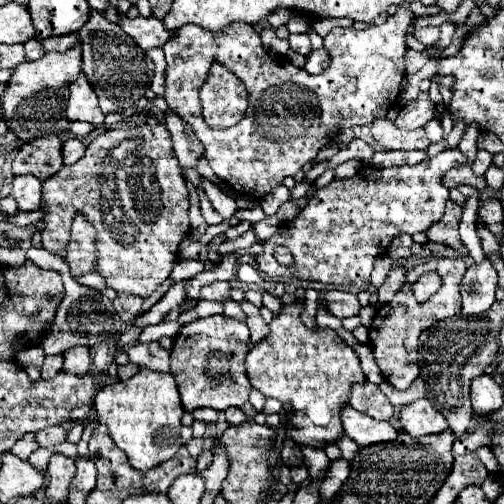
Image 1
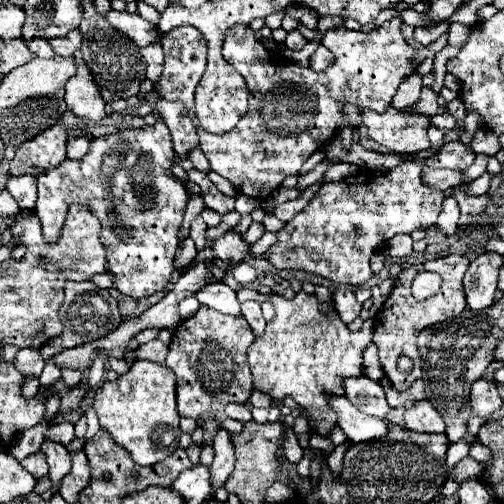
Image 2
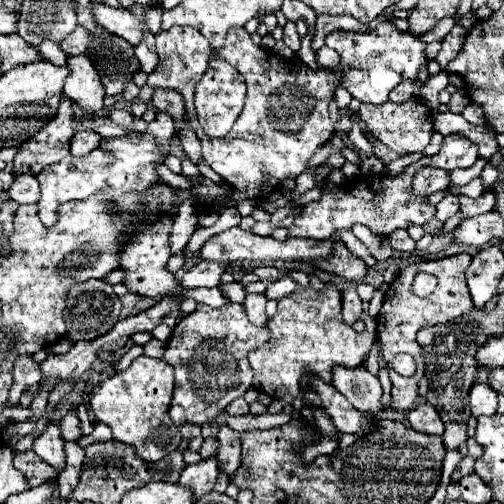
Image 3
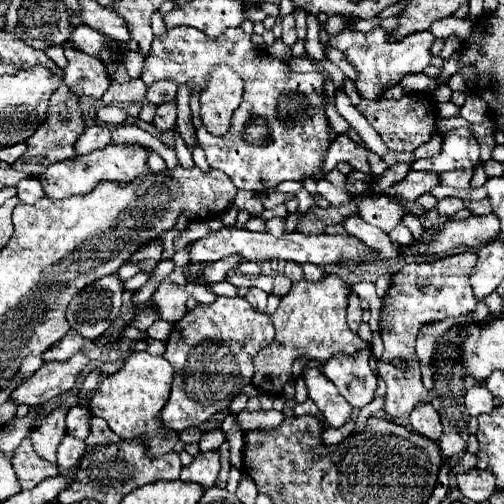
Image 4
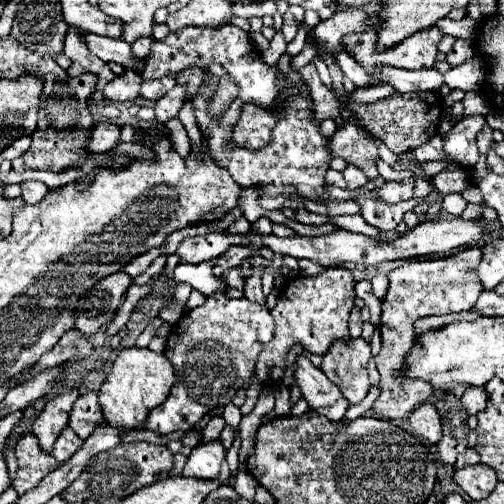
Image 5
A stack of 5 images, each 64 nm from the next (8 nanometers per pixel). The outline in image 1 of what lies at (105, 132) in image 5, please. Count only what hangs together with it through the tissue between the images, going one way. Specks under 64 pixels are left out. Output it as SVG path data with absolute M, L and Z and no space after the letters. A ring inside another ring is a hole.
M72 138L72 140L66 140L64 146L62 146L62 162L64 164L74 164L76 160L80 160L84 156L84 142L80 138Z

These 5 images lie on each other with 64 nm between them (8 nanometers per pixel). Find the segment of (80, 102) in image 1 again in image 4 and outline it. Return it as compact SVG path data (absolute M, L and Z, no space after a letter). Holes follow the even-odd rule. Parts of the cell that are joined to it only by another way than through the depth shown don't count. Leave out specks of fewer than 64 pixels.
M64 44L68 66L66 66L66 76L64 82L68 90L76 96L92 96L92 98L102 98L102 94L110 86L108 72L104 70L106 66L88 54L82 54L80 50L72 48L70 44Z

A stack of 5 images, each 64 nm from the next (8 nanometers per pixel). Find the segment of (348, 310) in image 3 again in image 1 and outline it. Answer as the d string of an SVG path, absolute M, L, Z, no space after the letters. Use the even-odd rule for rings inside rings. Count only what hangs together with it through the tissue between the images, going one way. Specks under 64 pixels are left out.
M330 290L324 296L324 306L330 314L336 318L348 318L348 316L358 316L360 312L360 302L356 294L352 292L342 292L342 290Z

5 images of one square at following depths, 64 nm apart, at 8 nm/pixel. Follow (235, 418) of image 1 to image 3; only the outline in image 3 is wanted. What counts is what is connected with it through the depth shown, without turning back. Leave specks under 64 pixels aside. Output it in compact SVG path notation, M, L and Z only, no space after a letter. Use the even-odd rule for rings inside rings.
M236 398L232 404L228 404L226 414L234 414L234 416L244 416L244 414L250 414L250 412L248 412L248 402L246 402L244 398Z

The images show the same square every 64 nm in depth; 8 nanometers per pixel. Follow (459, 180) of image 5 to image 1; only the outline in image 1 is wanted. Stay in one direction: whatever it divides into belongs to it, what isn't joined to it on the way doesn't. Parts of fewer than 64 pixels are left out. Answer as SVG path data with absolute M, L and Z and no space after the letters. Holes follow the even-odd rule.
M479 149L476 156L476 162L474 162L474 172L476 174L484 174L488 170L488 166L492 164L493 156L485 150Z

